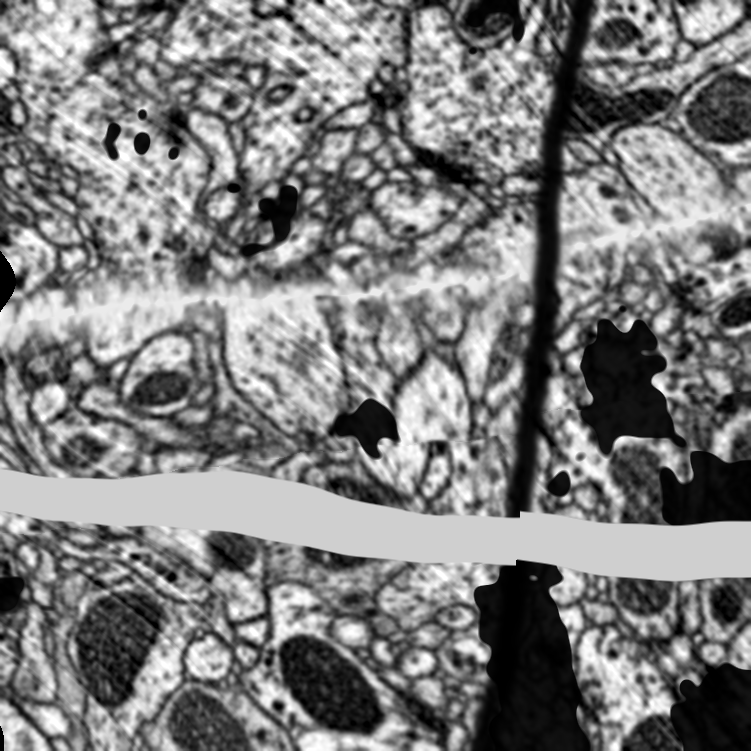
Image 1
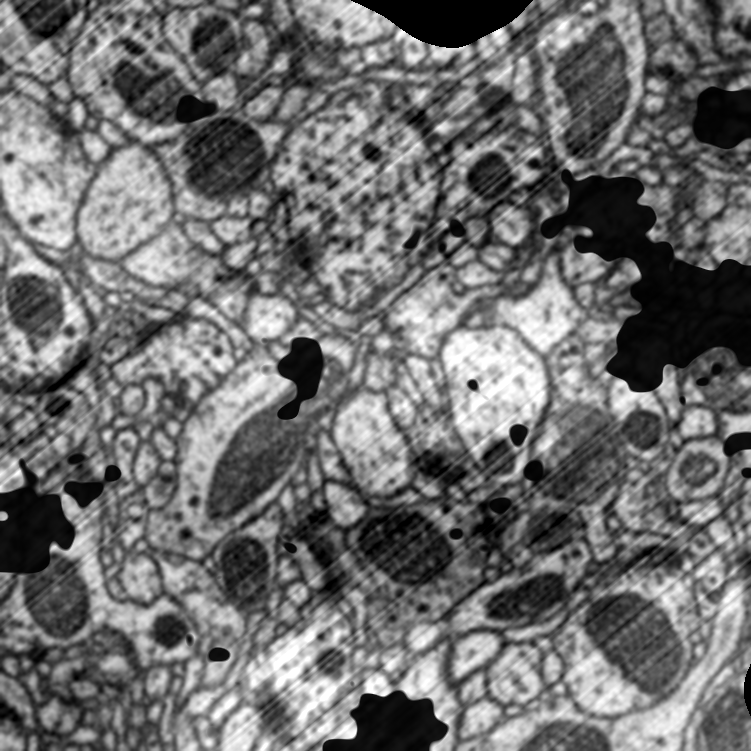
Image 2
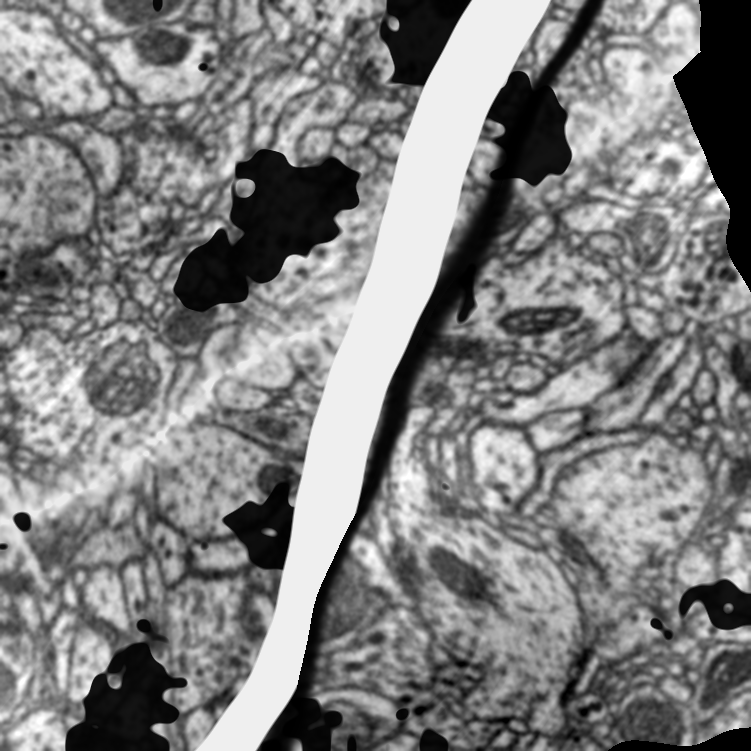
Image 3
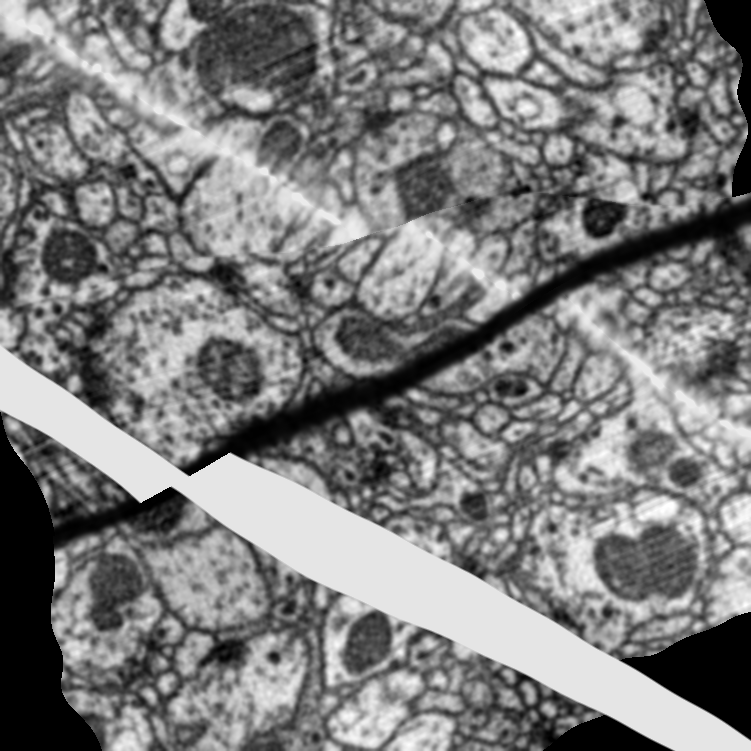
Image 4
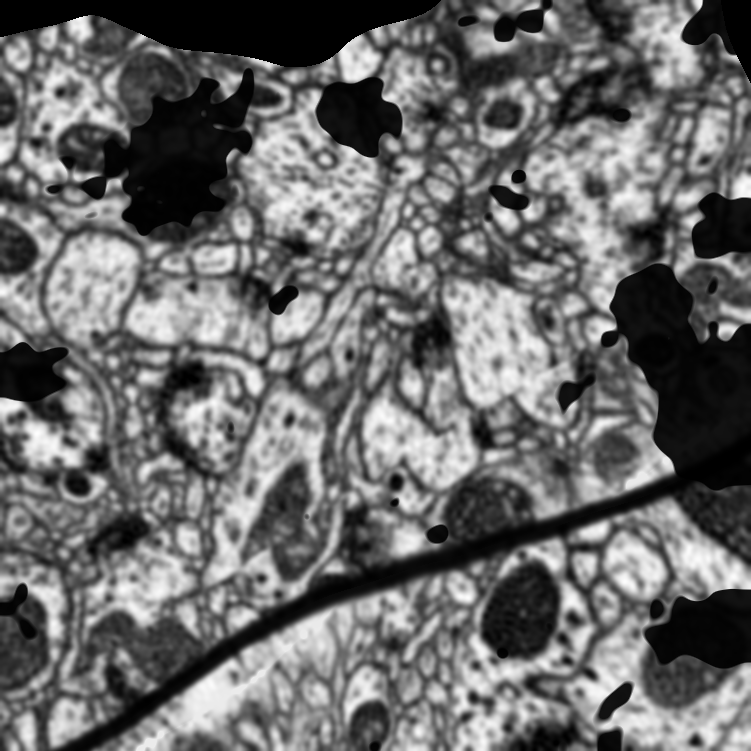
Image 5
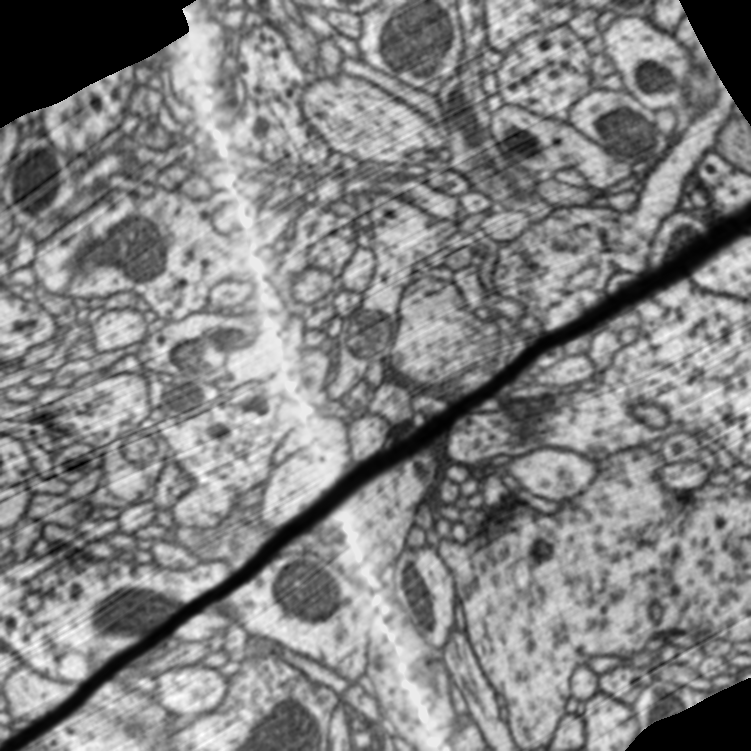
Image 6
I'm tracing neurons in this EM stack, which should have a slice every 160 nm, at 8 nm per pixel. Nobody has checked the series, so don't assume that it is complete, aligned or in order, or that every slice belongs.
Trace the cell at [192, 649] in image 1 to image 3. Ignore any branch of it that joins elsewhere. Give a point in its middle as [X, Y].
[501, 458]

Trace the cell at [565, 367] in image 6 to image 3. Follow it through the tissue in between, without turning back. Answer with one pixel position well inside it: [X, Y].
[104, 595]

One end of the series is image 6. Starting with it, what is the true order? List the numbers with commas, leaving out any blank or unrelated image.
6, 1, 5, 2, 4, 3

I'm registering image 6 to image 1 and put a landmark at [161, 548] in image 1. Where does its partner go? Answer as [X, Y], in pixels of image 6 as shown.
[340, 652]

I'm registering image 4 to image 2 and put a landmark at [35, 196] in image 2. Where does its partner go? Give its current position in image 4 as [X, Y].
[264, 690]

